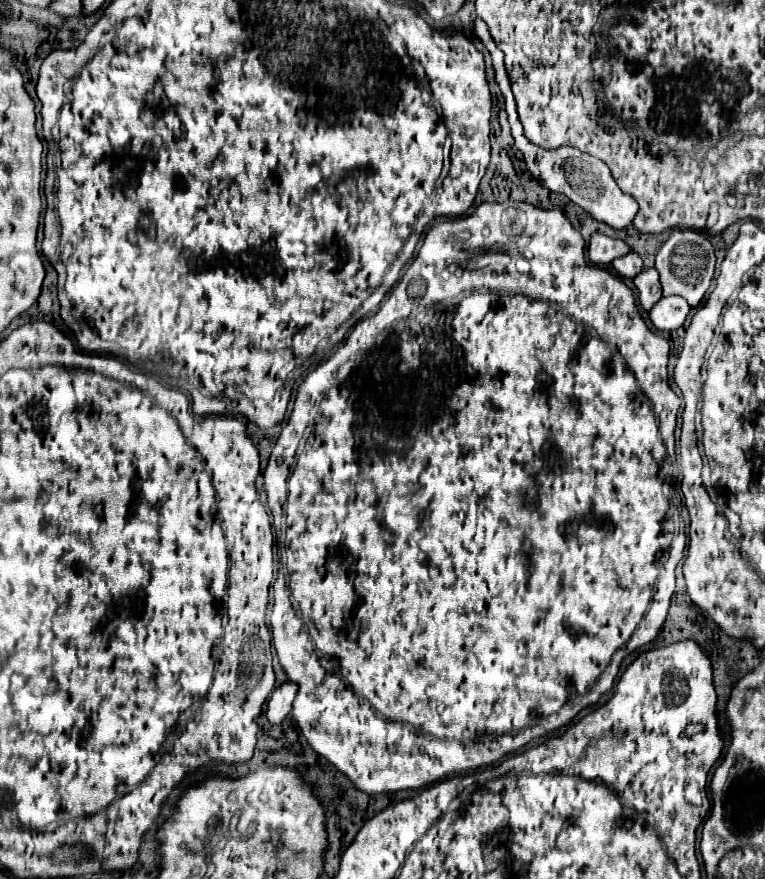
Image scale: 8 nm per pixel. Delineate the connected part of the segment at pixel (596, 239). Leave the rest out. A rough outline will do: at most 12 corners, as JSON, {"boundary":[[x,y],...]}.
{"boundary":[[599,232],[589,240],[589,260],[609,266],[631,248]]}

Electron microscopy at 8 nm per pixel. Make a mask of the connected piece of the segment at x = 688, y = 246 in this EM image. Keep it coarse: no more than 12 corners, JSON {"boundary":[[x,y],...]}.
{"boundary":[[677,228],[657,252],[663,296],[701,304],[715,270],[703,232]]}

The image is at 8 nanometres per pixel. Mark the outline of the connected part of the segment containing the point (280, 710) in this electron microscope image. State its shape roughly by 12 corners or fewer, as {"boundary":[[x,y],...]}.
{"boundary":[[285,682],[273,690],[267,720],[281,724],[291,712],[297,686]]}

